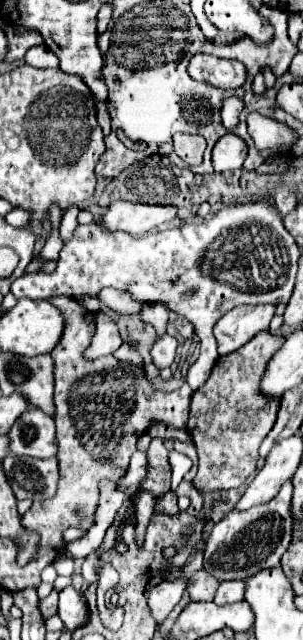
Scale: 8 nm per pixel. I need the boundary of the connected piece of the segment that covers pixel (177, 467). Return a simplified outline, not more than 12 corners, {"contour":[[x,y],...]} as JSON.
{"contour":[[172,450],[169,463],[172,471],[171,490],[175,491],[192,466],[185,455]]}

